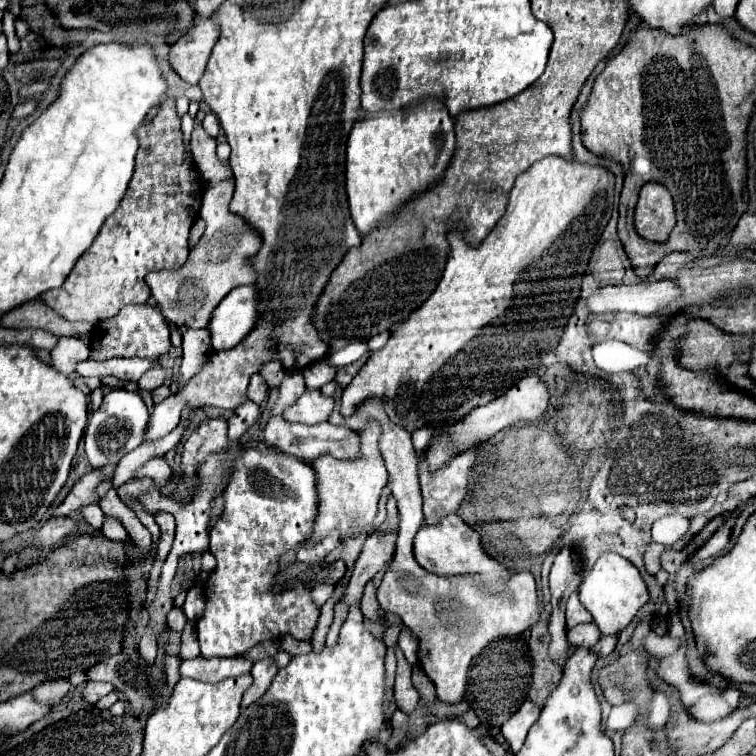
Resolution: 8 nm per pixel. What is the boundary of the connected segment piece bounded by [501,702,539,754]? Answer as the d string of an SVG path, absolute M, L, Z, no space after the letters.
M523 702L521 708L501 726L501 734L509 742L513 754L519 752L519 748L527 738L529 728L535 724L537 718L539 718L539 708L533 702Z

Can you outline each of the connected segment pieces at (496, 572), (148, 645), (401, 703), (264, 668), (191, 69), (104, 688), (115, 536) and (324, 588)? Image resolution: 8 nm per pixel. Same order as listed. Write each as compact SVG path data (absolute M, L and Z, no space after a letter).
M447 514L437 524L423 524L413 542L413 556L419 562L419 566L423 566L425 570L433 574L447 574L447 576L449 574L479 574L487 590L501 590L503 582L511 574L511 570L491 560L483 552L479 544L479 534L471 530L457 514Z
M146 630L139 644L139 654L149 664L153 664L156 660L157 653L157 642L155 642L154 638L149 634L148 630Z
M401 656L401 662L397 662L397 678L395 678L393 696L395 696L397 708L405 714L411 714L419 704L419 692L415 690L411 682L411 672L413 672L411 664L407 662L405 656Z
M265 658L265 660L255 662L253 668L251 668L253 684L251 684L251 688L243 694L243 704L241 704L241 706L245 708L245 706L253 704L253 700L259 700L261 694L269 688L269 684L271 684L271 680L275 678L275 674L277 674L277 662L275 662L275 658Z
M213 18L197 20L195 26L181 36L171 48L173 70L189 84L197 84L205 72L211 48L219 38L219 26Z
M89 680L87 686L85 686L85 690L83 690L83 694L81 694L81 698L87 700L89 704L95 704L99 698L107 696L113 690L115 690L115 686L109 684L109 682L91 682Z
M105 516L105 522L103 522L103 536L109 538L109 540L127 540L127 530L123 528L123 524L117 520L117 518L111 518L111 516Z
M320 584L315 586L311 592L310 596L313 602L321 608L321 606L328 600L330 595L333 593L334 585Z

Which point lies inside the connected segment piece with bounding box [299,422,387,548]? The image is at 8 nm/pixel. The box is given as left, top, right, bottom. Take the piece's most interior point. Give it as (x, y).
(348, 491)

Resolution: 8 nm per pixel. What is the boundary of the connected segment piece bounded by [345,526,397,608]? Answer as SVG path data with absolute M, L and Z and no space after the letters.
M397 526L391 530L391 534L381 534L381 530L373 530L367 536L363 552L355 564L353 576L345 590L345 604L349 608L361 602L365 584L391 560L395 550L395 534L397 534Z

